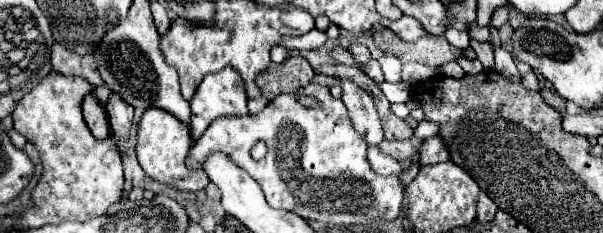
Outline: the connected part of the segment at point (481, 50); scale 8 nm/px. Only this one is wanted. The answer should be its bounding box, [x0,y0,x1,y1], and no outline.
[471,40,495,70]

